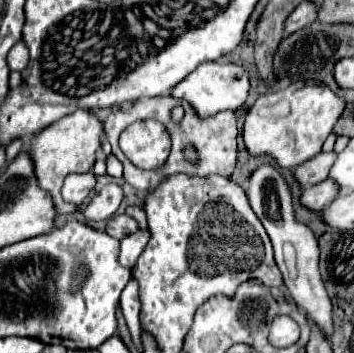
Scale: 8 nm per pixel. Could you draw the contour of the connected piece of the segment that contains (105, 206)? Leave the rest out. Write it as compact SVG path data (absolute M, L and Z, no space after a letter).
M107 184L83 210L89 222L107 222L123 200L123 190L117 184Z

